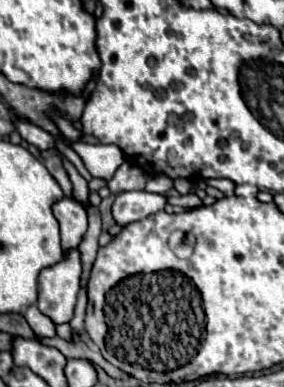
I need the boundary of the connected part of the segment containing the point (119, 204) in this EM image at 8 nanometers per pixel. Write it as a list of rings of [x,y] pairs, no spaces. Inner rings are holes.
[[[145,190],[121,192],[113,202],[113,218],[117,224],[127,226],[131,222],[139,222],[155,212],[165,210],[167,198],[163,194],[151,194]]]

